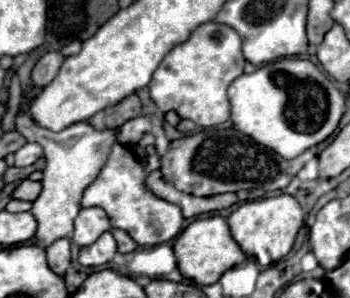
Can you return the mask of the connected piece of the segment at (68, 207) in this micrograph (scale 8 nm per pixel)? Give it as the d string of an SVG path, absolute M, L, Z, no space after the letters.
M18 114L16 120L16 130L28 140L36 142L44 148L46 156L46 168L44 168L44 178L42 178L42 192L32 204L32 216L38 222L36 230L36 240L42 242L44 246L50 246L58 238L70 238L72 234L72 222L80 212L80 198L84 188L98 176L114 140L116 130L94 130L86 122L72 124L60 132L52 132L46 128L38 128L34 120L30 120L28 114Z

